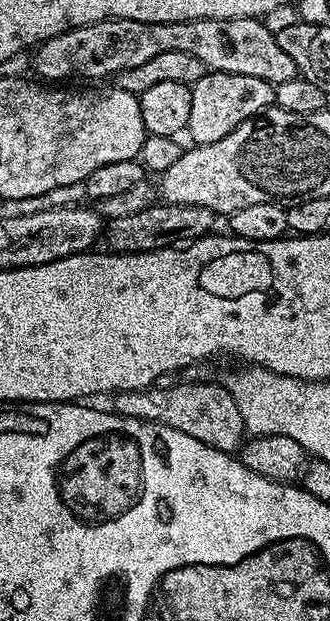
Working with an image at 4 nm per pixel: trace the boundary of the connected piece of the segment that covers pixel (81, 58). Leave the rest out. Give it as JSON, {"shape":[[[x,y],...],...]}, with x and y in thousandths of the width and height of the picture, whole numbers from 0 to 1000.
{"shape":[[[324,29],[315,35],[221,45],[121,68],[103,76],[100,89],[121,127],[155,135],[191,135],[200,126],[345,127],[367,116],[439,103],[439,97],[464,97],[476,84],[573,84],[597,90],[630,114],[779,122],[779,129],[803,129],[824,138],[900,124],[885,93],[852,79],[852,71],[839,71],[833,55],[779,29],[600,29],[570,35]]]}

